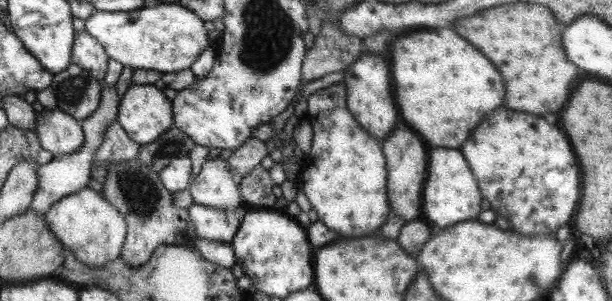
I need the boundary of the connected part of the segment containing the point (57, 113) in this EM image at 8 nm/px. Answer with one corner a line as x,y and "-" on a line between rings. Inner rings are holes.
58,108
35,112
34,132
42,148
54,156
74,152
84,138
79,121

